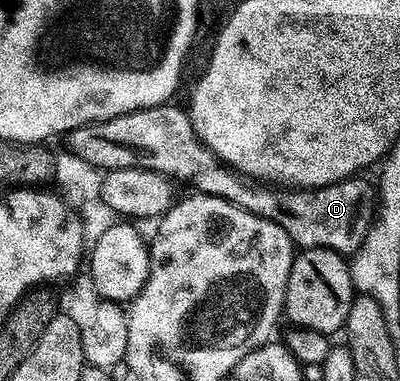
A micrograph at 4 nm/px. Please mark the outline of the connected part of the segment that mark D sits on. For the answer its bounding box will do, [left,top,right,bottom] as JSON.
[65,103,376,255]

